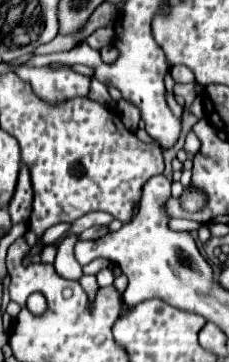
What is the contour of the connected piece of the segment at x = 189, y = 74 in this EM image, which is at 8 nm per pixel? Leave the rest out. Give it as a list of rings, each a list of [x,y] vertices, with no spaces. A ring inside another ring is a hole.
[[[177,65],[171,69],[171,77],[175,79],[175,83],[193,83],[195,81],[195,75],[189,67],[185,65]]]

